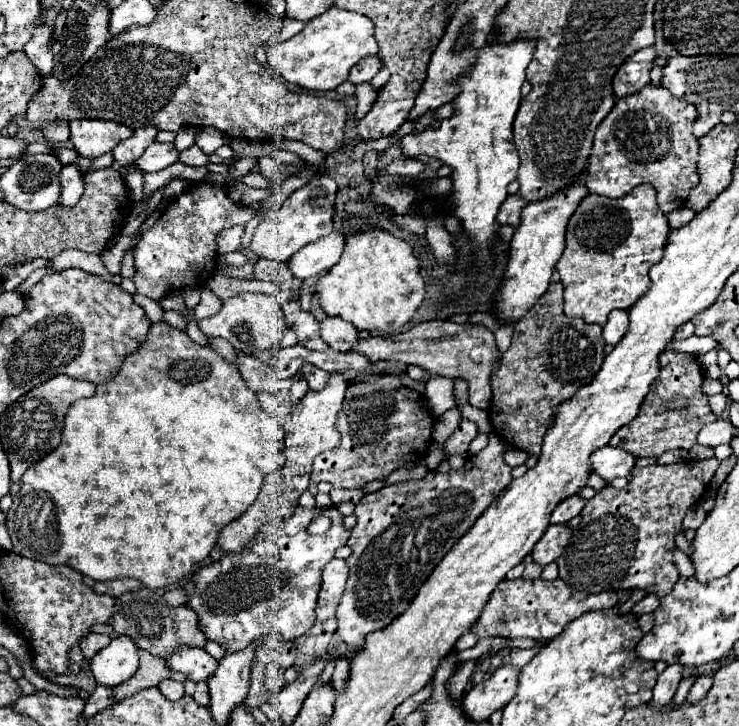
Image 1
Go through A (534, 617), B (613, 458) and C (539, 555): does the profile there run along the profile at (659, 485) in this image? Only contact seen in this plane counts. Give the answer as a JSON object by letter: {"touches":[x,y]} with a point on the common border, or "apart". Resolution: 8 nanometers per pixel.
{"A":{"touches":[585,591]},"B":{"touches":[625,485]},"C":{"touches":[565,546]}}

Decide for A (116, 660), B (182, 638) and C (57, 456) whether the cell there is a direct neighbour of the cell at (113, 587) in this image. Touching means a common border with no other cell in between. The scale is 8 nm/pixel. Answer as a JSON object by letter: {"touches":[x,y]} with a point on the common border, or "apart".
{"A":"apart","B":{"touches":[129,591]},"C":{"touches":[121,577]}}

